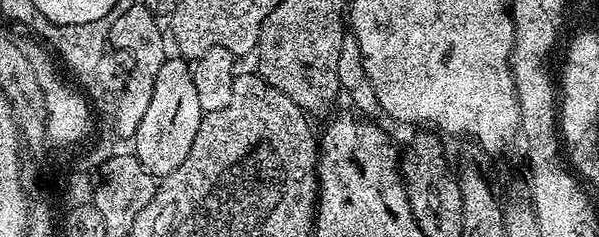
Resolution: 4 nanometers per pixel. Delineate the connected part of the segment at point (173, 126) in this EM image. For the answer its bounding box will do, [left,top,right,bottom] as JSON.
[135,55,203,178]

